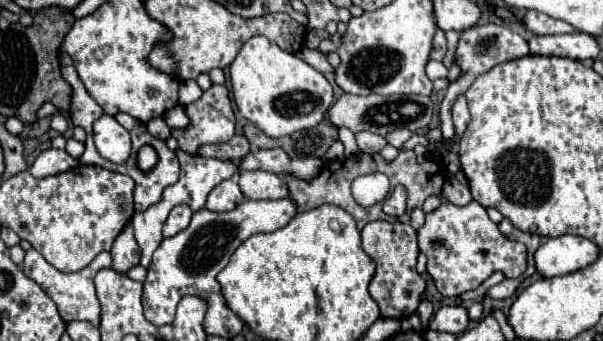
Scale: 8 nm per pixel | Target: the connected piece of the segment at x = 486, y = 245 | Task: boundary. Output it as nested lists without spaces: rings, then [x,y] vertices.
[[[443,201],[435,211],[425,215],[423,227],[417,229],[417,243],[419,251],[427,255],[427,273],[445,297],[457,297],[459,293],[477,289],[495,271],[503,271],[505,277],[519,277],[527,269],[527,249],[503,237],[485,207],[477,201],[463,207]]]

